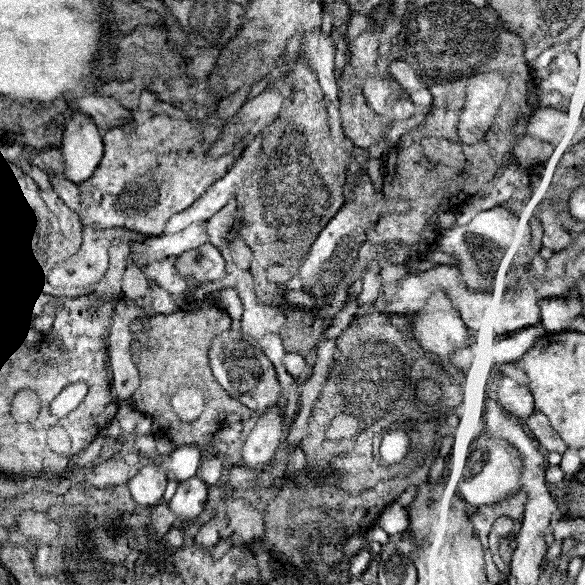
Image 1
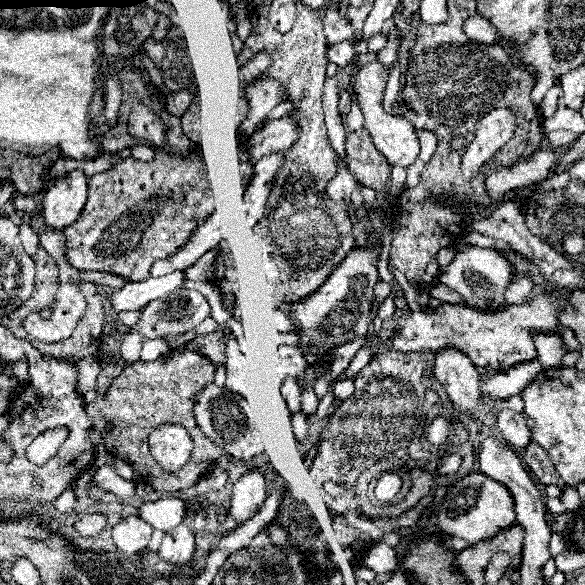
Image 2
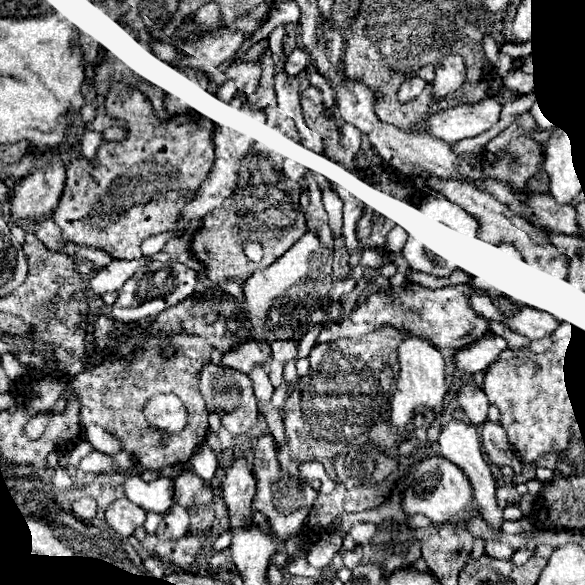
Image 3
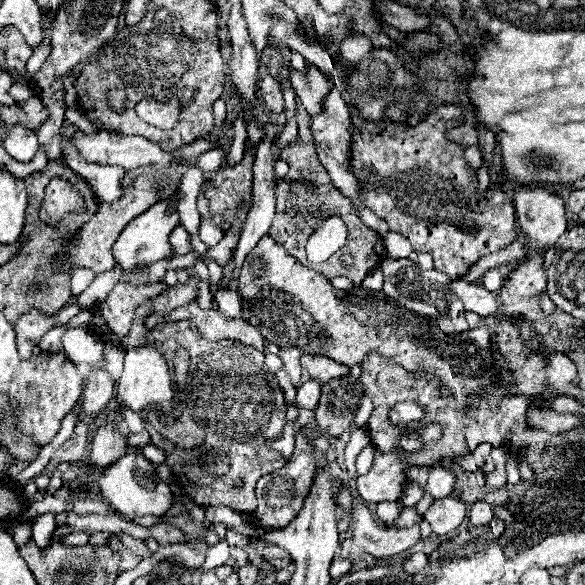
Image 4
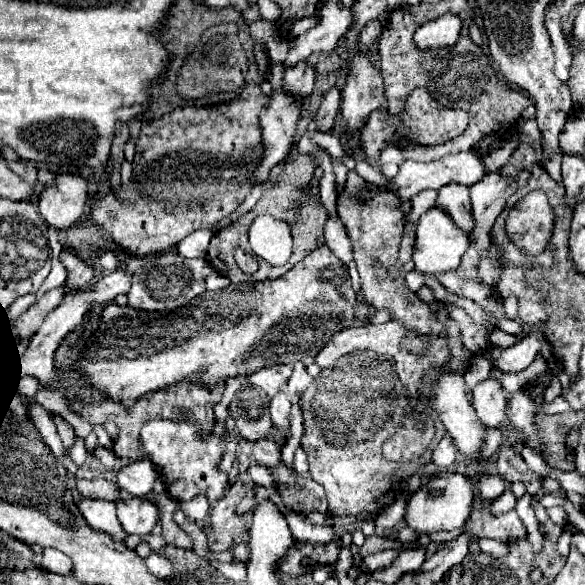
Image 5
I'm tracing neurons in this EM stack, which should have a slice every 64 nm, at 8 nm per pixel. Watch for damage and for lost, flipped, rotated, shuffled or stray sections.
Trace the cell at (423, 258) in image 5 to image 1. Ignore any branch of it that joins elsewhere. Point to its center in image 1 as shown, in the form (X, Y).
(492, 251)

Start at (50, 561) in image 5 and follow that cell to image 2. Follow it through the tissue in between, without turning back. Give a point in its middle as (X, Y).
(23, 574)

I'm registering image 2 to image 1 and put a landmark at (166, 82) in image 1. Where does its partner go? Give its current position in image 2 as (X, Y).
(145, 126)

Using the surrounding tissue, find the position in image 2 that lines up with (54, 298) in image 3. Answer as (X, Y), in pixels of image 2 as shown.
(64, 319)

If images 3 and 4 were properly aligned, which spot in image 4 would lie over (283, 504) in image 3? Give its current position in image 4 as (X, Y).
(284, 499)

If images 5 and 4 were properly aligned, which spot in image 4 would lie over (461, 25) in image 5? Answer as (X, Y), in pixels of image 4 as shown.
(146, 10)

